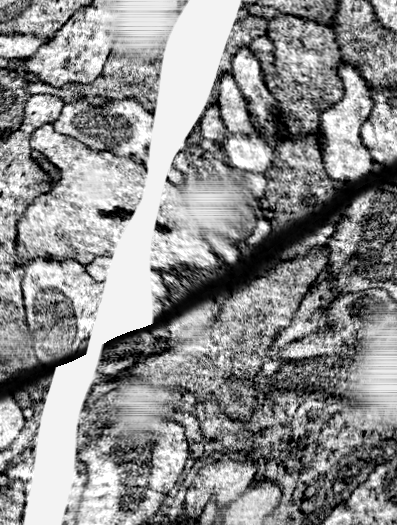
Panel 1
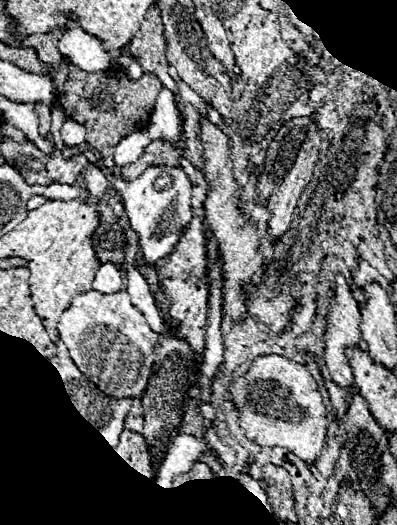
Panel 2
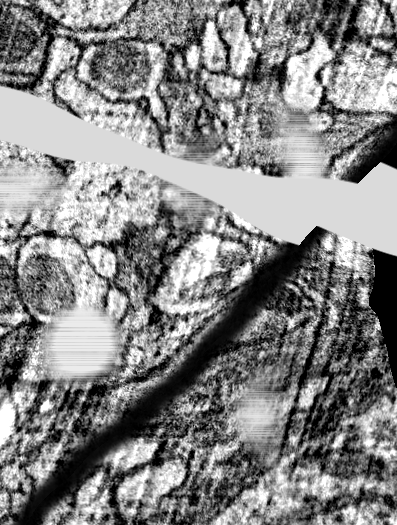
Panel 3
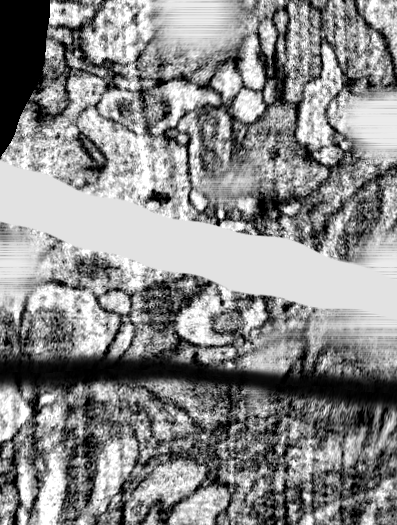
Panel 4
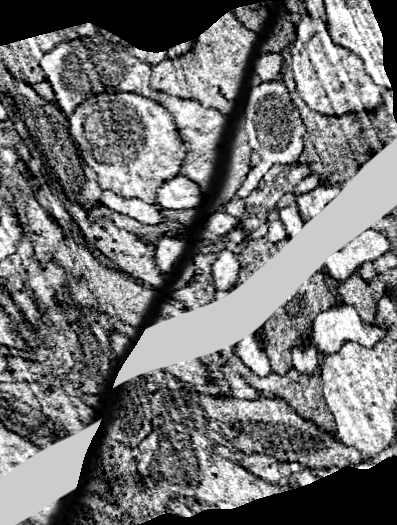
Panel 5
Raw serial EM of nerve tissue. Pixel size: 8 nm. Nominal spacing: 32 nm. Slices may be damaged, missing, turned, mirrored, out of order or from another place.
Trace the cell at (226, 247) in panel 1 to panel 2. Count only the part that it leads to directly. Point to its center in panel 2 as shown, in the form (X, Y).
(98, 183)

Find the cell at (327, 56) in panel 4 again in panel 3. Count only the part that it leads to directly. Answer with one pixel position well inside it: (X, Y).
(303, 95)

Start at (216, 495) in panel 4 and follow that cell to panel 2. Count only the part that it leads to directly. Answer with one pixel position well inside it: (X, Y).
(379, 327)

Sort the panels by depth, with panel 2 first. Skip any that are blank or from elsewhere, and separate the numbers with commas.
2, 5, 3, 1, 4

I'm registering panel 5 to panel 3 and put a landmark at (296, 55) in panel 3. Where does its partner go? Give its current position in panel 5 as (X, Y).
(358, 313)

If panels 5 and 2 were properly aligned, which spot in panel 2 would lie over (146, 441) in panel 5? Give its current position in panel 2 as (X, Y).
(299, 112)

